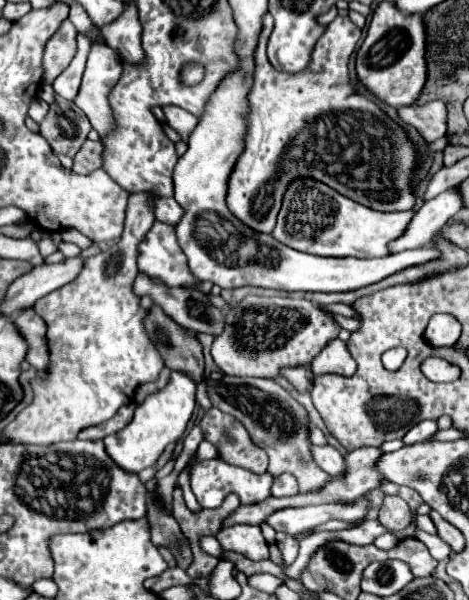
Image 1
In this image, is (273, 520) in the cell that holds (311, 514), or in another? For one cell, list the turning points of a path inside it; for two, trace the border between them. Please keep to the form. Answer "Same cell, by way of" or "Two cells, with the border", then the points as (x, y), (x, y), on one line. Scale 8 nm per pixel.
Same cell, by way of (292, 516)

